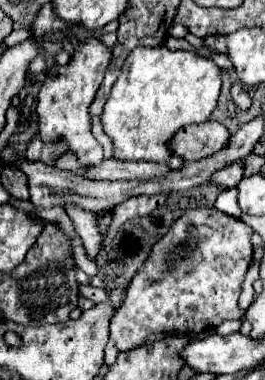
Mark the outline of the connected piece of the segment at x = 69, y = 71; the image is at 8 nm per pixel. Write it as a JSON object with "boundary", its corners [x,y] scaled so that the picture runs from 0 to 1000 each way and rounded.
{"boundary":[[[332,100],[325,111],[279,126],[279,142],[249,174],[196,174],[174,200],[166,226],[143,247],[143,311],[151,311],[151,353],[166,374],[196,374],[211,363],[242,363],[257,379],[257,400],[294,411],[294,426],[325,442],[377,432],[385,384],[340,347],[340,274],[362,253],[370,226],[385,221],[392,189],[415,168],[423,132],[385,116],[370,100]]]}

